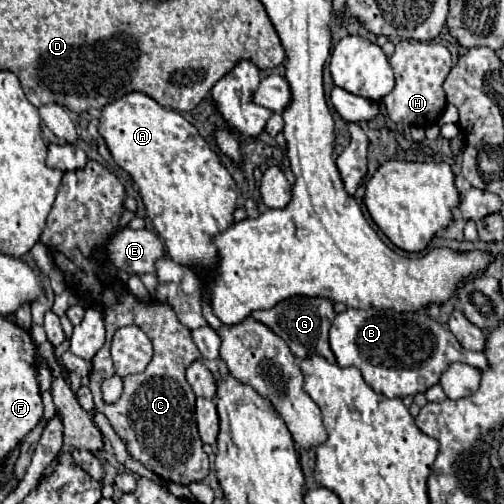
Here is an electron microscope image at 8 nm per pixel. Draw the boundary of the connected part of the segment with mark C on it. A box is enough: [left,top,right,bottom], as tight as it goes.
[39,160,209,486]

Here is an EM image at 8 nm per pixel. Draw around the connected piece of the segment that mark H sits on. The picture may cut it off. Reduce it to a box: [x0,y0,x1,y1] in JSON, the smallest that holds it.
[379,40,453,128]

